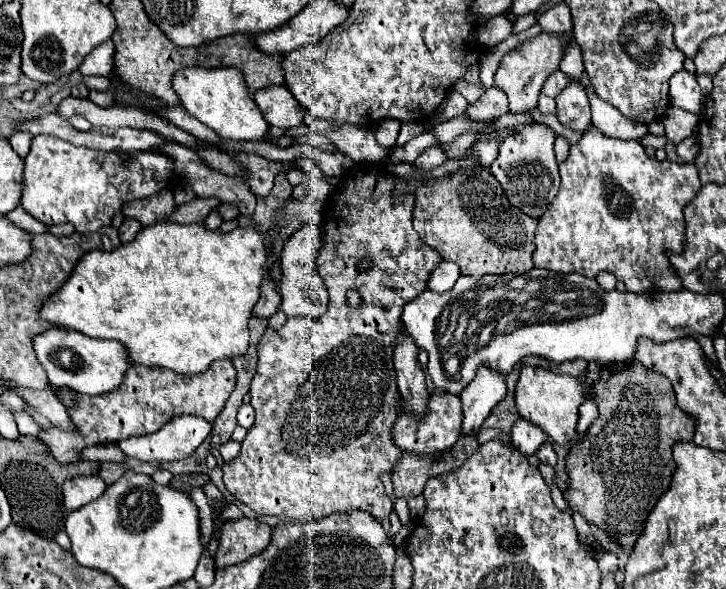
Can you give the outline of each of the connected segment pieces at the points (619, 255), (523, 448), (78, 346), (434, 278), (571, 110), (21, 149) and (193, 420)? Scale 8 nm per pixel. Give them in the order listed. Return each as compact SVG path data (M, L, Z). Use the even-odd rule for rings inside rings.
M591 127L583 139L571 145L569 157L559 165L561 189L549 211L539 219L535 231L533 265L557 273L581 273L597 277L601 271L613 273L627 285L627 291L677 291L683 289L681 277L669 263L667 253L681 253L685 247L683 209L701 189L699 173L693 163L657 161L645 155L639 141L623 141L605 137Z
M517 419L515 425L511 427L511 439L513 445L523 453L523 455L533 455L541 443L545 443L545 433L535 427L533 423L525 419Z
M63 327L49 329L33 339L37 359L43 363L51 387L71 387L83 395L101 395L115 391L125 381L125 371L131 367L129 351L123 343L91 339L79 331L69 331Z
M441 261L441 267L437 267L437 271L431 273L431 279L429 279L429 289L435 289L435 291L445 291L445 289L451 289L455 285L459 277L459 267L455 263L447 263L447 261Z
M571 83L569 87L565 87L555 97L555 103L557 103L557 119L565 127L577 133L585 133L591 127L591 105L581 83Z
M17 131L17 133L13 133L13 137L9 139L9 143L11 143L11 147L13 147L19 155L25 157L25 155L29 153L31 139L33 139L33 135L27 135L25 131Z
M181 415L181 417L173 417L169 423L165 423L159 431L151 433L151 435L143 435L143 437L129 437L125 441L119 443L121 451L127 457L135 457L139 461L157 461L157 463L167 463L167 461L177 461L177 459L185 459L189 457L211 433L213 425L201 417L195 415Z

